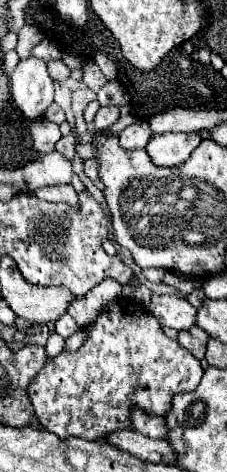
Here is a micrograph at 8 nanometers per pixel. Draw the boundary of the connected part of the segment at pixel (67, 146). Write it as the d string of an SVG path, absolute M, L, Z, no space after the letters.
M70 133L68 137L62 137L62 139L58 141L58 145L56 145L56 151L64 153L64 157L72 159L72 157L74 157L74 145L76 145L74 137L76 137L76 133Z

